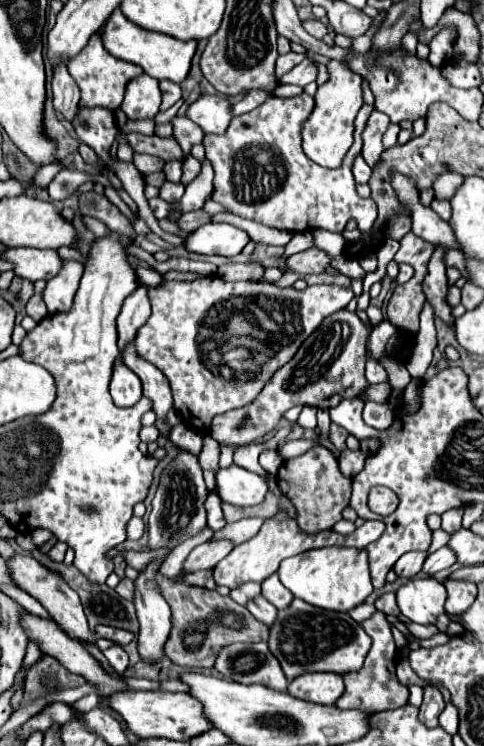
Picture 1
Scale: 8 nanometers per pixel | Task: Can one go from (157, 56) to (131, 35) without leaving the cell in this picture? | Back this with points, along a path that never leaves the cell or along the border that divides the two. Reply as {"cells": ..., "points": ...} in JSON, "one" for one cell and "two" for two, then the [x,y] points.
{"cells":"one","points":[[139,46]]}

